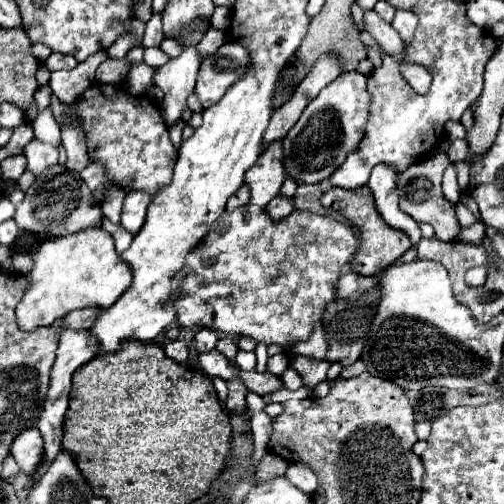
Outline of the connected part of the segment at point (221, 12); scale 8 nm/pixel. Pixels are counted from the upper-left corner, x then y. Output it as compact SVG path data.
M215 7L213 15L211 15L211 25L213 25L215 29L227 31L229 19L231 19L231 9L229 9L229 7Z

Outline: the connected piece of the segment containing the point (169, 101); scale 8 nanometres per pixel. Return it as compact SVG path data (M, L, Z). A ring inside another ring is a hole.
M183 45L179 57L169 59L163 67L157 69L155 85L163 89L165 97L161 103L161 113L167 125L173 125L181 119L181 111L185 109L185 101L193 91L193 83L197 81L199 71L199 51L195 45Z

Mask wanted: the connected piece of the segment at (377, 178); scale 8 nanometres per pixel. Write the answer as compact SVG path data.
M379 163L373 167L367 185L373 191L375 205L377 205L377 211L381 213L381 217L391 227L405 231L409 235L411 243L417 245L421 239L421 231L419 231L417 223L399 209L397 177L399 177L399 171L395 167L389 167L387 163Z

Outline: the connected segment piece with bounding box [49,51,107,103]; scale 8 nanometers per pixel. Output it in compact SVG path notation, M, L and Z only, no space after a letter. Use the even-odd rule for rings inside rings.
M101 51L101 53L85 59L85 63L79 63L71 71L55 71L55 73L51 73L49 85L51 85L53 93L63 103L73 103L89 85L95 83L95 69L105 59L107 59L107 53Z

